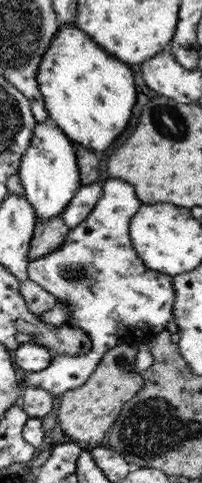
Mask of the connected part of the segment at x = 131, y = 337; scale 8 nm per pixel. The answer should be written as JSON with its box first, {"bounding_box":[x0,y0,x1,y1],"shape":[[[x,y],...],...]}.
{"bounding_box":[19,180,175,398],"shape":[[[105,180],[102,183],[102,196],[98,199],[92,212],[80,225],[69,229],[63,243],[54,249],[54,252],[29,261],[27,268],[29,279],[32,282],[39,284],[44,290],[56,296],[58,303],[65,302],[71,306],[67,322],[81,328],[90,337],[92,348],[86,354],[76,354],[75,356],[54,354],[51,356],[50,366],[45,370],[21,372],[19,388],[22,392],[30,387],[42,388],[53,394],[54,397],[61,398],[65,392],[76,390],[88,381],[108,350],[122,344],[144,345],[162,333],[168,322],[173,320],[175,290],[172,276],[148,268],[136,254],[129,235],[130,218],[140,208],[134,188],[122,180]]]}

